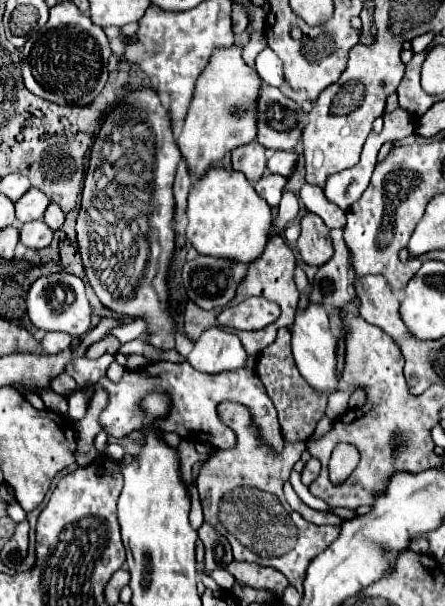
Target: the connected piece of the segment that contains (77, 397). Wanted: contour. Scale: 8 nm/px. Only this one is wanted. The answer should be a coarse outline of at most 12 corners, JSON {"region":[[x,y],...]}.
{"region":[[78,388],[68,398],[70,420],[86,416],[88,398]]}

